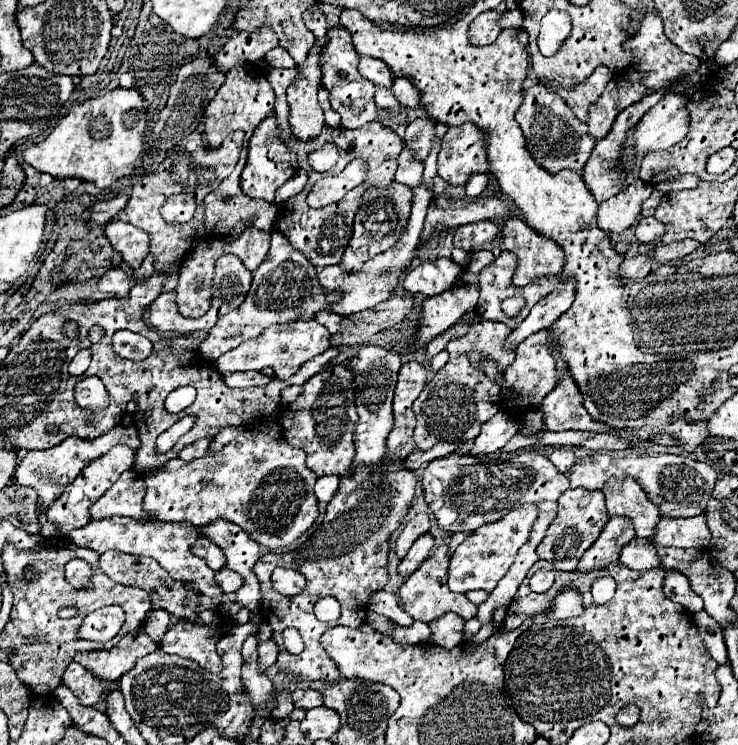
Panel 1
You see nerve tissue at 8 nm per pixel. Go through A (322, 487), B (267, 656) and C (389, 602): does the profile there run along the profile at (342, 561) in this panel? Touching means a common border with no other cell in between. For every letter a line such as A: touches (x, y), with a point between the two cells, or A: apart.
A: touches (336, 491)
B: touches (278, 649)
C: touches (371, 596)

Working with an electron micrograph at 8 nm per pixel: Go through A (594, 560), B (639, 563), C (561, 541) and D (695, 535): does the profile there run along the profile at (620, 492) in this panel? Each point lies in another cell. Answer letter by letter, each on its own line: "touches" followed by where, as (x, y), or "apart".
A: touches (626, 519)
B: touches (643, 537)
C: touches (605, 504)
D: touches (655, 528)

